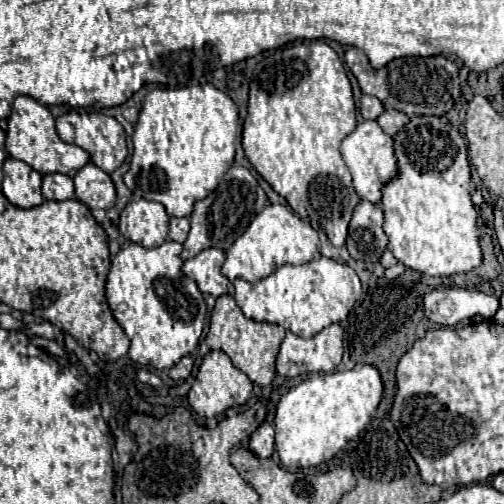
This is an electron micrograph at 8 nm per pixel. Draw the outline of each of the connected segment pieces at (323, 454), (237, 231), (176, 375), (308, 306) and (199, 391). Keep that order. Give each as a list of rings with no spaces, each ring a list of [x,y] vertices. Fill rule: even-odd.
[[[341,362],[337,372],[310,373],[301,378],[287,394],[280,396],[280,389],[274,388],[279,397],[275,402],[271,402],[269,397],[267,403],[277,404],[275,450],[287,468],[319,466],[331,460],[349,440],[358,441],[383,398],[379,370],[369,364],[357,364],[355,368],[345,370]]]
[[[231,166],[221,184],[207,198],[195,204],[191,214],[191,230],[189,230],[189,218],[171,218],[169,238],[179,244],[185,242],[181,252],[183,260],[197,256],[205,248],[227,250],[245,232],[245,228],[249,228],[253,216],[257,216],[257,212],[261,212],[265,206],[267,206],[267,194],[259,186],[257,178],[243,166]]]
[[[183,356],[171,370],[169,370],[169,378],[179,382],[179,380],[185,380],[191,376],[191,370],[193,370],[193,358],[191,356]]]
[[[325,256],[299,266],[285,264],[277,268],[271,276],[255,284],[237,278],[233,286],[237,306],[243,310],[247,318],[279,324],[301,338],[313,338],[329,324],[345,320],[349,310],[363,294],[362,284],[355,270],[347,264],[335,262]]]
[[[211,350],[203,358],[203,362],[199,366],[195,382],[193,382],[193,386],[191,386],[189,394],[187,394],[187,400],[189,400],[191,408],[197,414],[213,418],[213,416],[223,414],[231,406],[245,404],[249,400],[249,396],[251,396],[251,390],[253,390],[253,382],[239,368],[233,366],[229,356],[225,352],[221,352],[221,350]]]

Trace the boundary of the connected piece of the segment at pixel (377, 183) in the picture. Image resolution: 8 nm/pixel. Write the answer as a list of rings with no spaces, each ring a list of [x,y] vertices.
[[[365,120],[357,124],[357,128],[343,140],[341,156],[353,176],[353,186],[363,200],[373,204],[381,202],[381,188],[385,182],[397,176],[397,158],[393,152],[393,138],[381,130],[381,126],[373,120]]]

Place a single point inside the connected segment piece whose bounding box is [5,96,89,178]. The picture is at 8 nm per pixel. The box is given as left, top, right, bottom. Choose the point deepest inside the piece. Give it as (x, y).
(31, 137)

